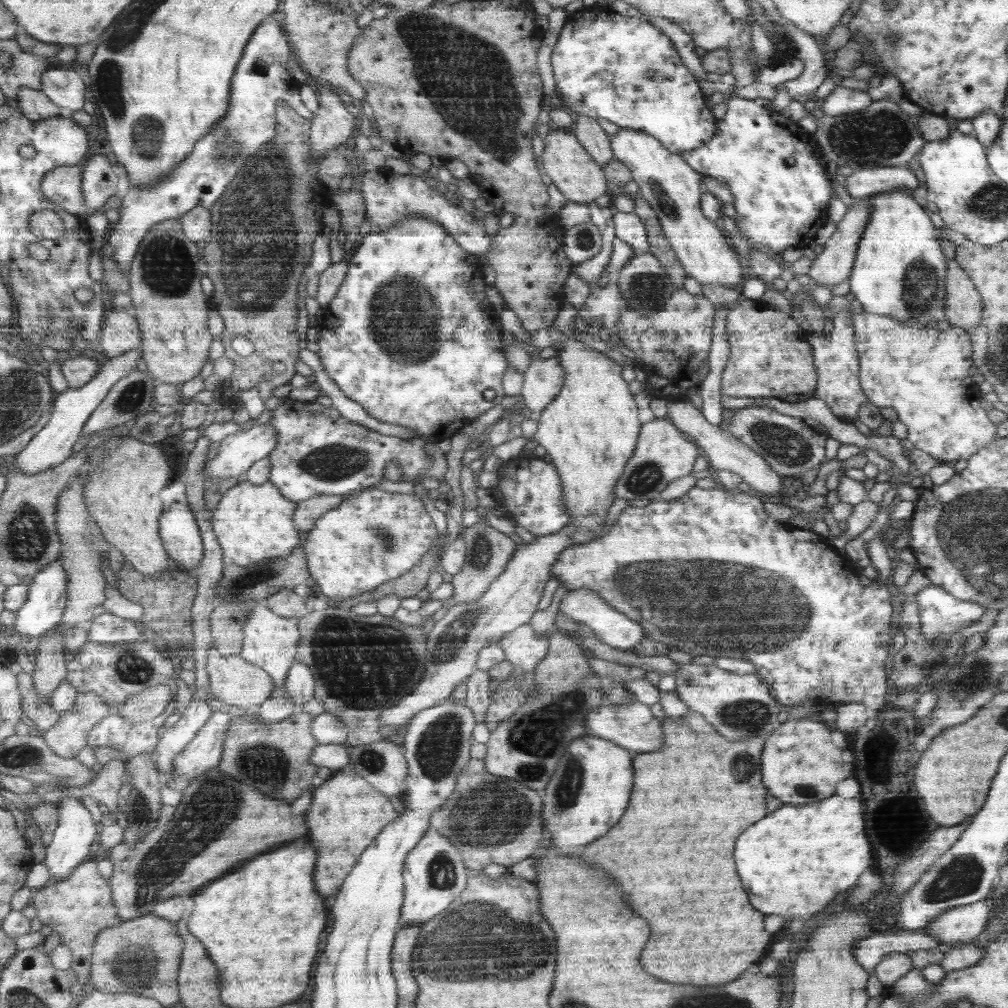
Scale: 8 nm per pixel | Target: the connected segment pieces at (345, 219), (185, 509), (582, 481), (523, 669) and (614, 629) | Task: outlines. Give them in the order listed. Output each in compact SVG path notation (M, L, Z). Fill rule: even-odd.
M350 188L348 193L342 193L338 190L333 195L335 196L335 206L340 212L342 231L349 232L360 227L367 214L362 190Z
M176 501L165 511L160 533L178 568L196 571L206 549L199 520L189 501Z
M564 300L562 302L561 307L559 308L559 313L557 317L553 320L553 325L548 328L540 329L537 332L533 332L532 334L526 332L523 328L523 324L520 322L520 319L516 316L516 313L513 312L512 309L508 308L508 306L504 305L504 310L501 312L501 316L503 319L503 326L505 331L510 332L515 338L516 342L520 342L525 344L531 351L539 351L544 348L548 348L548 346L555 346L556 352L554 352L554 356L558 356L559 360L562 363L562 367L565 369L565 383L562 386L562 390L558 395L555 396L554 402L551 402L542 412L539 420L537 431L531 436L531 440L536 440L542 448L546 449L548 456L550 456L550 462L555 465L556 472L559 473L560 480L563 483L563 499L565 504L568 507L568 510L572 512L572 520L577 528L588 529L588 532L596 532L600 531L599 528L604 525L604 520L606 520L607 510L614 502L614 498L616 497L613 493L614 485L620 476L622 476L622 472L624 471L624 467L628 460L630 460L631 454L634 452L636 448L636 443L638 442L638 437L640 434L640 430L642 430L642 426L644 426L645 422L640 422L640 404L636 403L636 392L632 392L632 384L629 384L627 380L624 380L623 377L623 368L620 364L616 363L616 359L611 359L606 357L606 355L602 355L602 353L596 351L596 349L592 349L590 346L584 344L584 342L580 342L578 338L576 338L577 331L581 331L582 324L579 320L579 310L574 307L574 305L570 304L568 301Z
M523 624L499 640L506 660L518 674L532 674L549 649L550 634L538 636L528 624Z
M567 591L560 602L559 612L576 622L583 622L594 631L594 634L602 642L620 650L626 651L636 647L646 638L643 625L638 624L635 620L628 618L623 612L609 605L596 591Z

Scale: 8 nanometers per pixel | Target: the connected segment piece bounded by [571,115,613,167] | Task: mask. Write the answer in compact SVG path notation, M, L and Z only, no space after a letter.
M578 115L571 131L601 167L613 159L610 136L600 127L595 118Z

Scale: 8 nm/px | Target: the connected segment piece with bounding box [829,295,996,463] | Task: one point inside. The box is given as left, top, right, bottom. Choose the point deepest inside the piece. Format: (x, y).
(922, 373)

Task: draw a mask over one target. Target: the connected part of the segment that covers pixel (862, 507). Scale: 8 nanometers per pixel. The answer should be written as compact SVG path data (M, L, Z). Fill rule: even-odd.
M864 501L852 506L852 512L848 518L848 528L837 536L832 536L832 548L836 548L841 555L846 555L845 545L848 541L861 534L874 522L878 515L880 504L873 501Z

